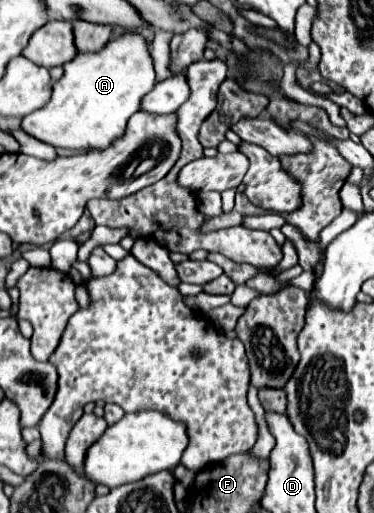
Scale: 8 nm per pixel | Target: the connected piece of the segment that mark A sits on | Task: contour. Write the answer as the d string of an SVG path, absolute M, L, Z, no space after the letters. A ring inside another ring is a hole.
M126 32L120 38L110 40L102 50L94 54L92 52L78 54L74 60L64 64L64 76L58 82L54 82L50 102L38 108L38 112L26 116L22 120L22 126L30 136L56 148L70 148L80 152L94 148L108 148L114 140L124 136L128 118L140 110L142 98L154 88L154 84L156 84L156 74L146 38L138 32Z

